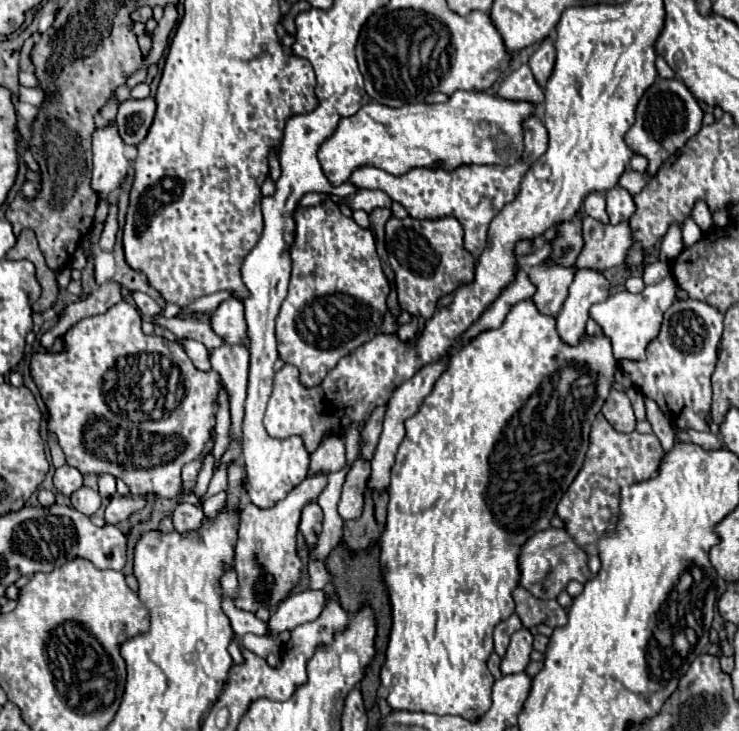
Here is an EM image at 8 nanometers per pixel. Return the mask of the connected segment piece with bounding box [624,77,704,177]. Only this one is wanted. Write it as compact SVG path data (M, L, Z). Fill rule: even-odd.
M656 79L650 89L642 95L636 107L636 123L628 129L624 141L636 155L648 159L646 175L654 177L654 173L664 165L664 161L674 155L686 141L702 129L704 111L698 105L698 99L688 91L688 87L680 79Z

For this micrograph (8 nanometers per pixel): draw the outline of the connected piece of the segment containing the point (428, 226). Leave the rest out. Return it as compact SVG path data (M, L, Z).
M390 217L386 223L386 249L396 273L398 299L404 311L414 317L430 319L440 297L456 291L460 285L474 281L474 257L462 245L462 225L456 217L418 221L412 217Z

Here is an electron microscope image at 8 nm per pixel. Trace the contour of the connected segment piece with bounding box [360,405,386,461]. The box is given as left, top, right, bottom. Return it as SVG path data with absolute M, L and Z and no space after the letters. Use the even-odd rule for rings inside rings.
M386 405L382 407L376 407L366 425L362 427L362 433L360 433L360 441L362 441L362 459L364 461L372 461L374 457L374 449L378 445L378 437L380 437L380 431L382 431L382 421L384 421L384 413L386 413Z

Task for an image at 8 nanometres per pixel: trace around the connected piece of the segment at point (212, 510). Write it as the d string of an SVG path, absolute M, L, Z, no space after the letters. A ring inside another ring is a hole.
M218 493L218 495L210 497L208 501L204 501L204 513L206 513L206 517L216 517L218 515L218 511L224 505L224 497L226 497L226 493Z

